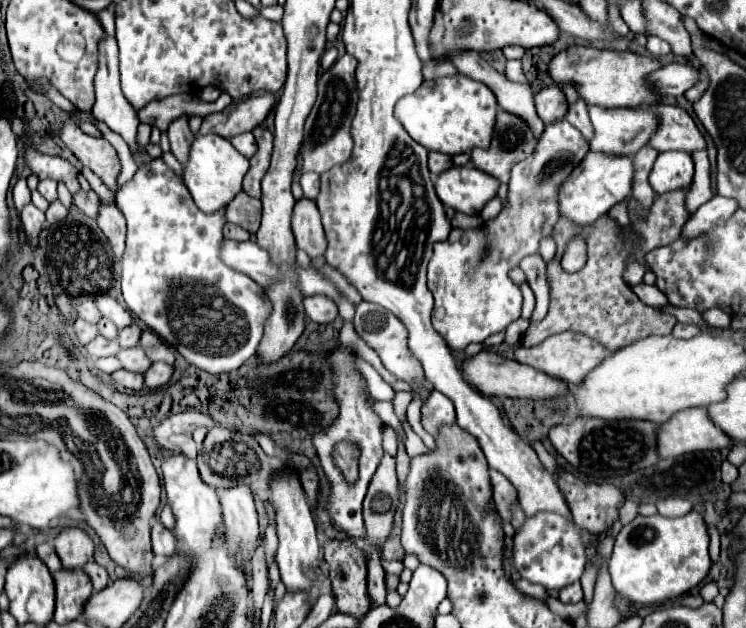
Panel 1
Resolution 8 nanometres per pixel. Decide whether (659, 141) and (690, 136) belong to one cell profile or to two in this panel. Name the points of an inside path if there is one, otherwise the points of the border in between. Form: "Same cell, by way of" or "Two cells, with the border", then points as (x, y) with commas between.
Same cell, by way of (669, 128)

